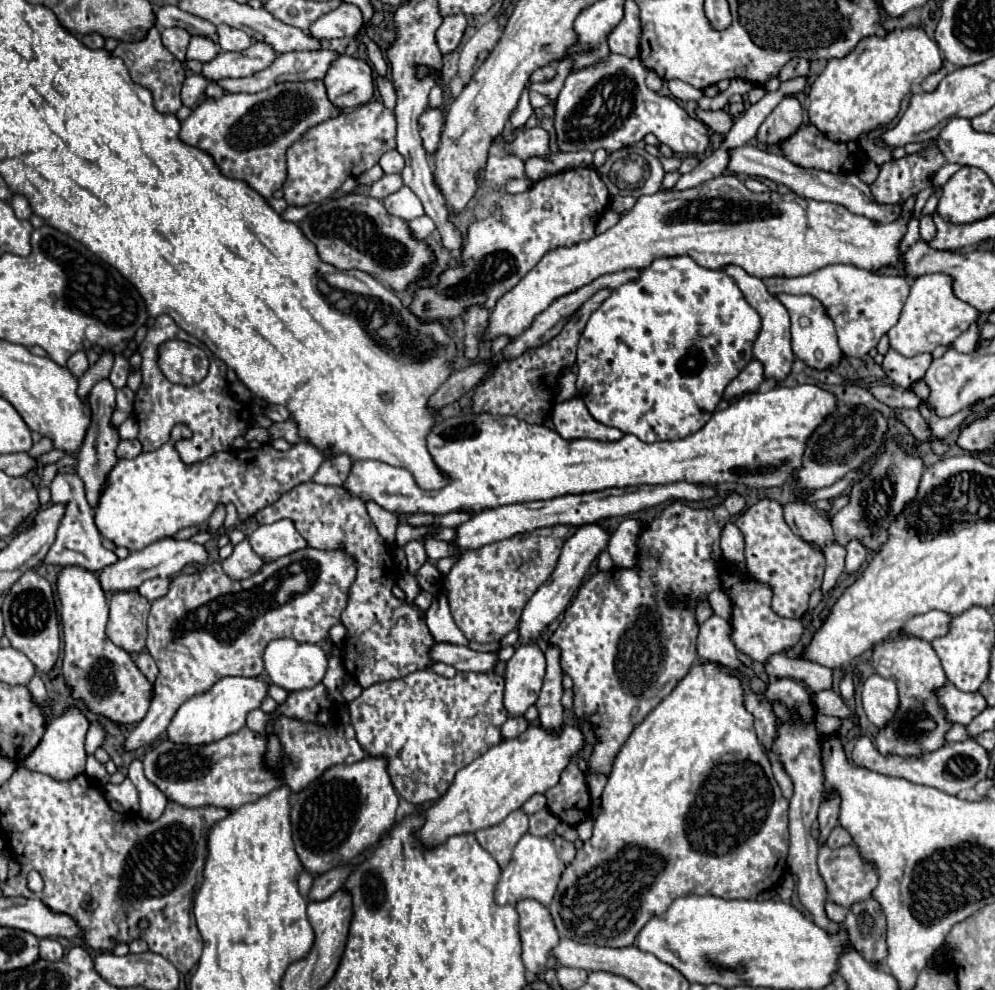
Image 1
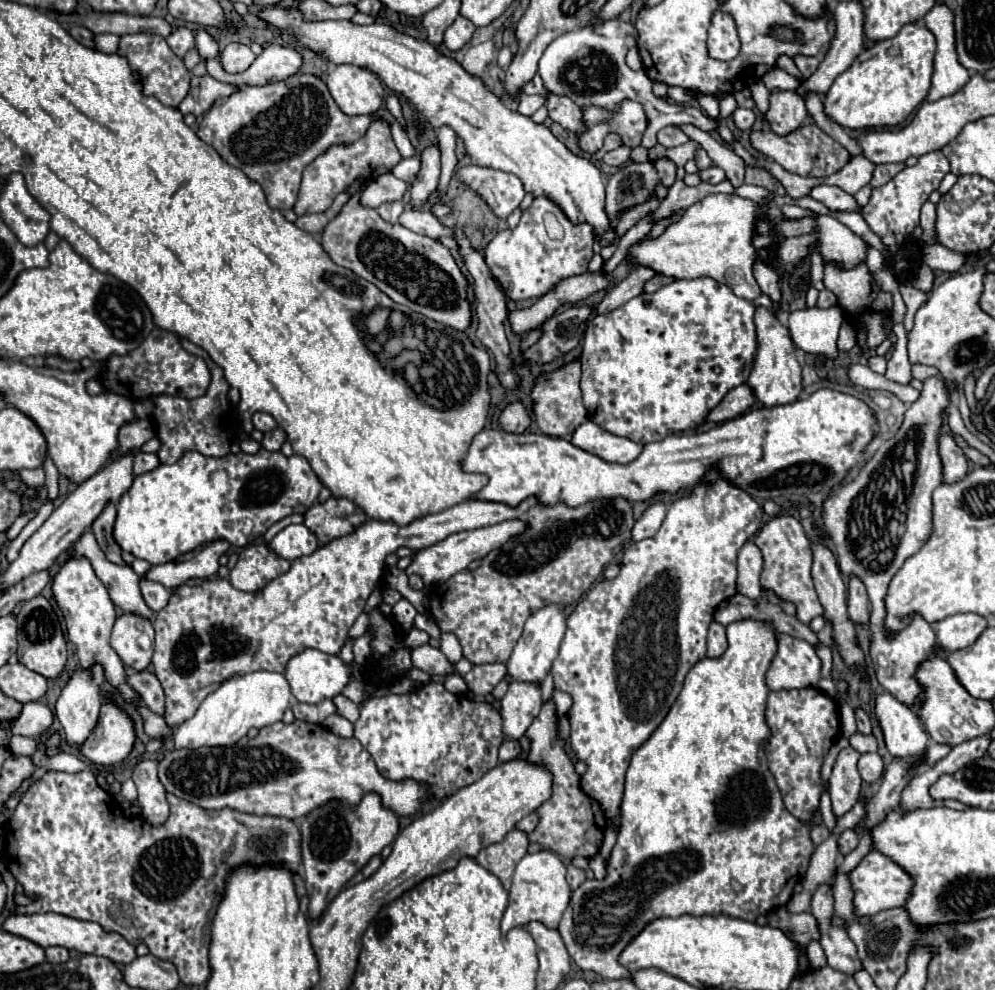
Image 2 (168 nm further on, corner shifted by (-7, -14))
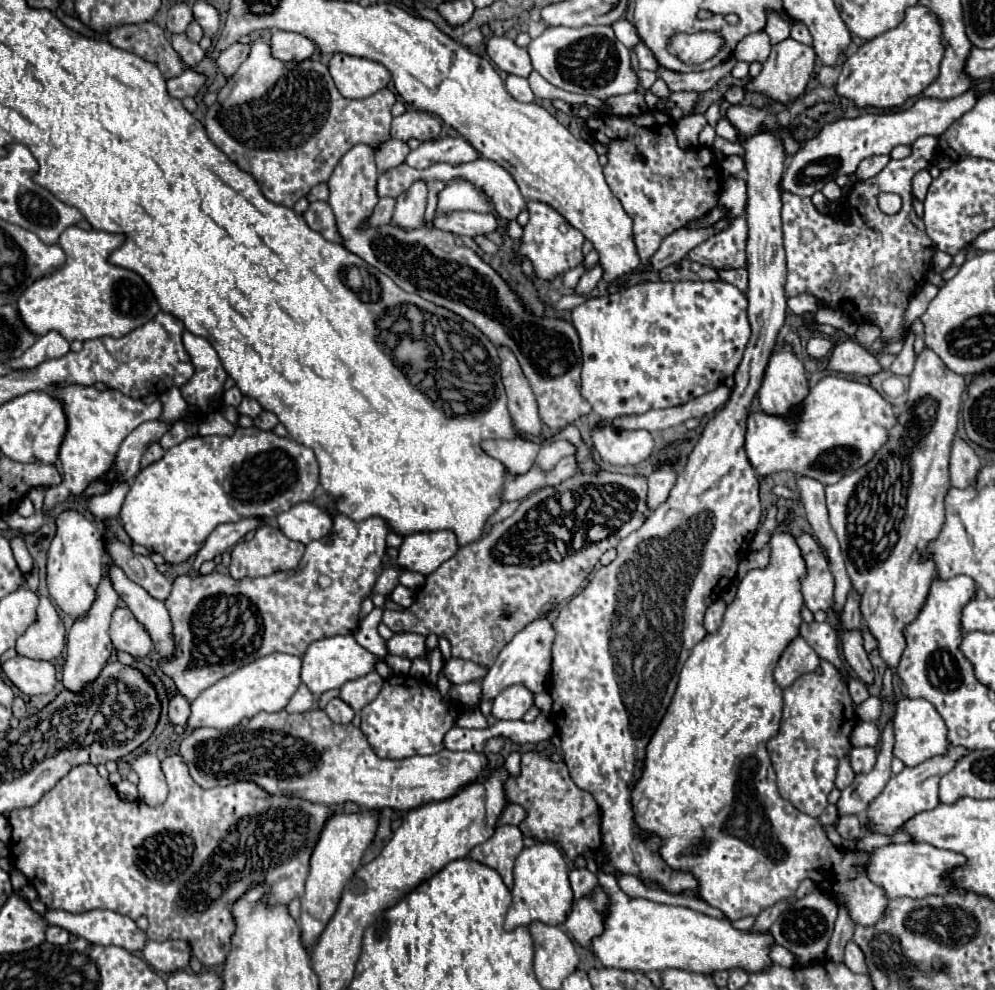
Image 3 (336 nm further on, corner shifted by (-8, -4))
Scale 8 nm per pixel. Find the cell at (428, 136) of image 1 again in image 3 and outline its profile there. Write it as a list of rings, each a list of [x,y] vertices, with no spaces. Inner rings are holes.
[[[417,180],[415,184],[411,184],[407,192],[403,192],[397,198],[393,222],[405,230],[413,230],[421,226],[425,204],[427,204],[427,184],[423,184],[423,180]]]

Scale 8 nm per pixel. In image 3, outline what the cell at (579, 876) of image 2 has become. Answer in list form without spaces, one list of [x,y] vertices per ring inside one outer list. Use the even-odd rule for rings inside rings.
[[[573,868],[569,872],[569,880],[571,880],[571,888],[573,888],[575,898],[591,894],[591,890],[597,886],[597,876],[591,874],[587,868]]]

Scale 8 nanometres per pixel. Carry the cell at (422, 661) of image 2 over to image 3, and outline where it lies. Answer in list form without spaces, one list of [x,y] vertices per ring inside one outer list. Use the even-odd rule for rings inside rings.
[[[403,632],[403,634],[395,634],[389,642],[387,648],[391,654],[397,656],[405,656],[405,658],[427,658],[427,650],[425,650],[425,638],[419,634],[411,634],[411,632]]]

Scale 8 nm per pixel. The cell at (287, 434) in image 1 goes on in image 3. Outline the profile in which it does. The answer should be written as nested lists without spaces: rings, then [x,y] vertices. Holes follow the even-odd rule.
[[[263,412],[259,418],[255,418],[255,426],[261,430],[273,430],[277,424],[279,424],[279,420],[273,412]]]

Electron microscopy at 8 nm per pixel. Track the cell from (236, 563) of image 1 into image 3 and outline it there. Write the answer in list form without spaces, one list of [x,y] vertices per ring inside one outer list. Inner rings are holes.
[[[273,524],[261,526],[255,534],[253,540],[249,542],[239,542],[233,552],[231,552],[231,564],[229,564],[229,574],[239,580],[239,578],[257,578],[257,576],[269,576],[277,570],[293,570],[301,556],[303,556],[305,546],[301,542],[293,542],[287,536],[281,534],[281,530]]]

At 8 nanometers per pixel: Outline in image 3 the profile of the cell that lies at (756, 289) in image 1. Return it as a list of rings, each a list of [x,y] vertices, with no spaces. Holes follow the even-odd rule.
[[[781,342],[767,364],[761,388],[757,392],[761,408],[767,414],[789,414],[809,394],[807,376],[791,344]]]

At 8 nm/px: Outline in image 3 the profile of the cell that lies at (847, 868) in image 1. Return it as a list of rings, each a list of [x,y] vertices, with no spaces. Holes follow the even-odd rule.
[[[907,842],[907,844],[889,844],[883,848],[875,848],[869,852],[869,864],[867,864],[867,878],[881,886],[887,898],[925,898],[929,894],[947,894],[951,892],[949,880],[945,880],[945,874],[955,868],[963,866],[965,858],[961,854],[935,848],[931,844],[923,842]]]

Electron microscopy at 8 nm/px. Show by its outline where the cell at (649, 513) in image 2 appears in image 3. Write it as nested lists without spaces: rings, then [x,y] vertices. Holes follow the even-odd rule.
[[[661,466],[657,472],[649,476],[649,490],[647,490],[647,506],[649,510],[659,508],[663,500],[667,500],[669,490],[675,484],[675,468],[673,466]]]

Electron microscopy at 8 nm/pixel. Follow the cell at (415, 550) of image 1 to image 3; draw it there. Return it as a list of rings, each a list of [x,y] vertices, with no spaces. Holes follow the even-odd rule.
[[[403,570],[403,572],[401,572],[401,578],[399,578],[399,582],[401,582],[403,586],[411,588],[411,590],[419,590],[419,586],[423,586],[423,580],[425,580],[423,574],[411,572],[411,570]]]

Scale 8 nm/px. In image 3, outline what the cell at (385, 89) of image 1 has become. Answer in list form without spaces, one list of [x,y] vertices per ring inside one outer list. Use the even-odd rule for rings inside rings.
[[[391,140],[391,142],[385,142],[381,144],[377,150],[375,150],[375,162],[377,162],[377,170],[379,172],[385,172],[389,168],[395,168],[399,164],[405,162],[409,154],[409,146],[403,142],[403,140]]]

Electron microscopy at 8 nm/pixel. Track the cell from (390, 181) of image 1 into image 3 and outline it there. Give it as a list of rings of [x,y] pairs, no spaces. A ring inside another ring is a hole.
[[[379,198],[379,204],[373,210],[373,216],[367,220],[371,226],[383,226],[389,224],[393,218],[393,208],[395,208],[395,198]]]

